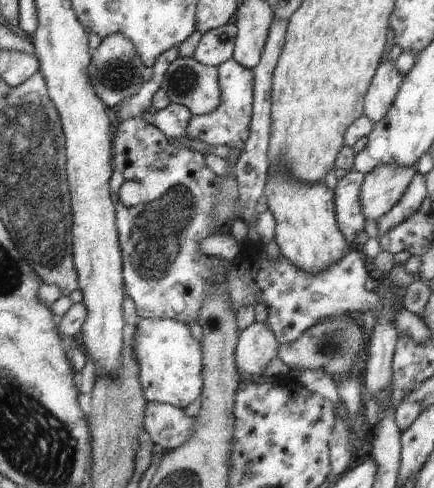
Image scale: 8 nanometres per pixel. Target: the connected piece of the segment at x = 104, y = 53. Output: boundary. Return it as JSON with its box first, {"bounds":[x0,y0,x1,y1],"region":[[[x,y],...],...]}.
{"bounds":[88,33,146,108],"region":[[[123,33],[103,37],[101,43],[90,55],[88,77],[99,100],[109,108],[130,99],[143,84],[146,66],[136,52],[135,45]]]}

